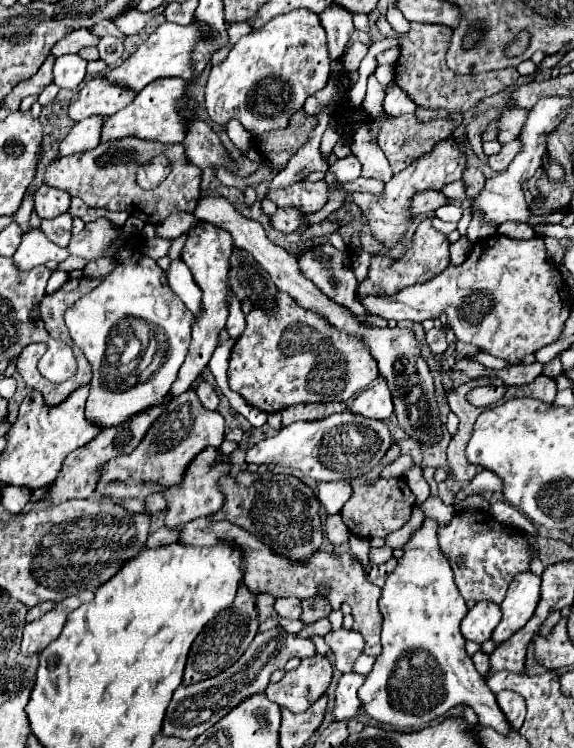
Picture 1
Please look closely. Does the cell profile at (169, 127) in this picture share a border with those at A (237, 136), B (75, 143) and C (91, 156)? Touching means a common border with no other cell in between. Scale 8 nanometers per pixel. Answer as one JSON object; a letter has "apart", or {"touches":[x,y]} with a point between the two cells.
{"A":"apart","B":{"touches":[101,128]},"C":{"touches":[142,138]}}

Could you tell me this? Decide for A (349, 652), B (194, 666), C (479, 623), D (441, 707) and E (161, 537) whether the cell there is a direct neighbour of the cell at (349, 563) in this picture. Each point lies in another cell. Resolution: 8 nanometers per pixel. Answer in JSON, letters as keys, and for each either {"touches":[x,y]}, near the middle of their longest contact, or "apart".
{"A":{"touches":[362,636]},"B":{"touches":[248,589]},"C":"apart","D":{"touches":[381,624]},"E":{"touches":[177,533]}}

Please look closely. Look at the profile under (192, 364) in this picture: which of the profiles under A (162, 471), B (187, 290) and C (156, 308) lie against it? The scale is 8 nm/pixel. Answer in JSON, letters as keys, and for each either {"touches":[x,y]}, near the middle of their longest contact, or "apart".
{"A":{"touches":[183,392]},"B":{"touches":[195,283]},"C":{"touches":[185,356]}}

